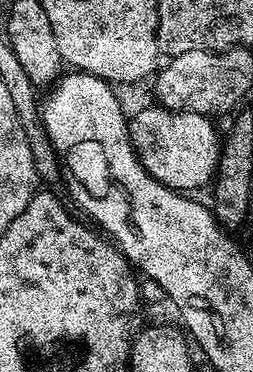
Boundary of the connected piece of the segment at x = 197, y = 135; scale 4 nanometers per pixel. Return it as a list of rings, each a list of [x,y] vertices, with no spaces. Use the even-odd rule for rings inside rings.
[[[151,104],[145,110],[128,118],[128,135],[142,168],[154,180],[166,184],[177,192],[196,192],[215,179],[216,165],[220,163],[221,135],[211,117],[198,112],[166,110],[159,104]]]

